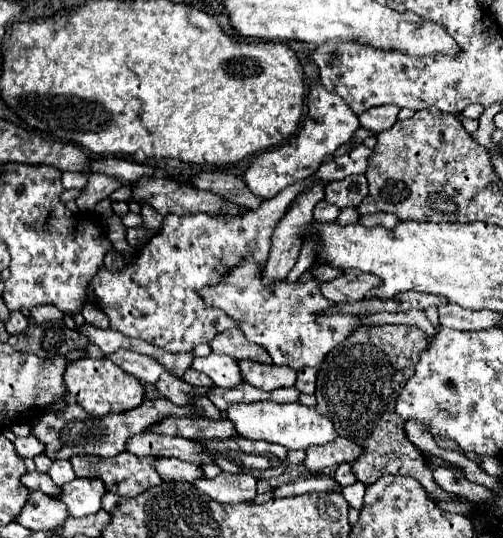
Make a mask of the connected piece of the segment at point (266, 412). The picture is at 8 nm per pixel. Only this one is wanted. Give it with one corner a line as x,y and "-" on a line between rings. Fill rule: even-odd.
254,402
254,404
232,404
228,408
228,418
234,422
236,430
250,440
266,440
280,446
286,446
288,450
306,450
310,446
328,444
332,442
338,432
334,430
334,424
318,414
314,408
302,406
300,402
292,404
278,404
278,402

